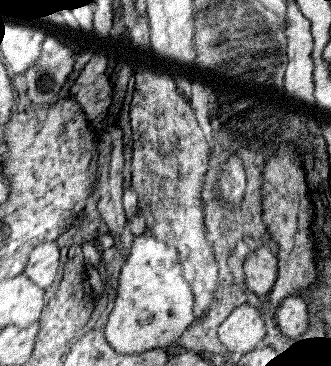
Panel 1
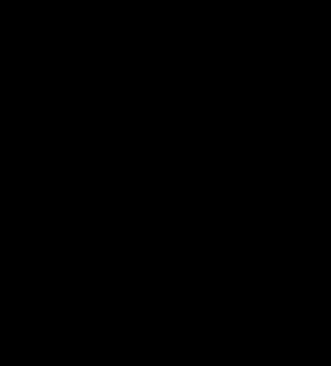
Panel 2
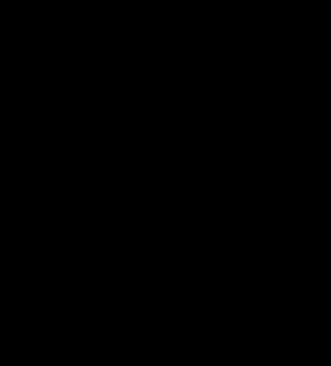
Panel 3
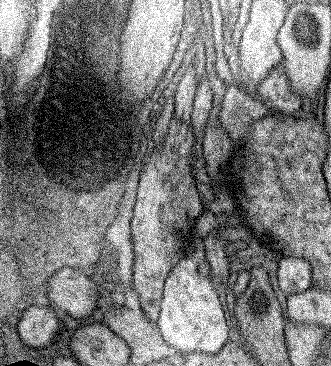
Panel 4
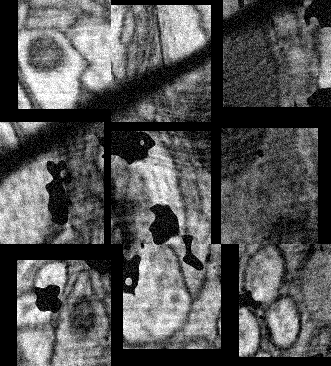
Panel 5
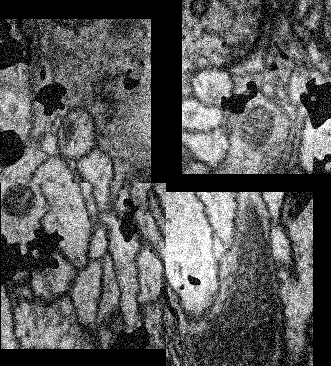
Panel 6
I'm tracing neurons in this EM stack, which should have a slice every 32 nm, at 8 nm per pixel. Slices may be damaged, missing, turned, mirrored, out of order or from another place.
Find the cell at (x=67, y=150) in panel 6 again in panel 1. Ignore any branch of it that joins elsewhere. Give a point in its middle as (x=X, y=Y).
(x=261, y=268)

